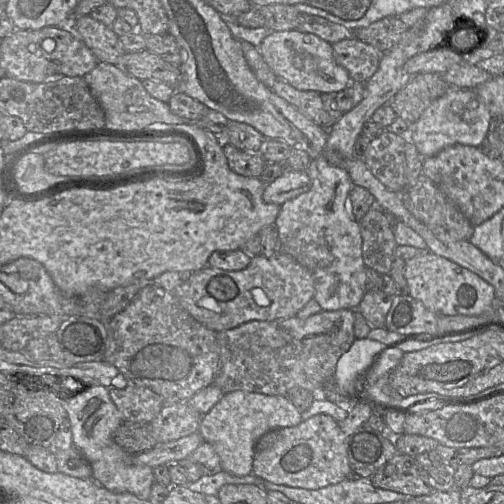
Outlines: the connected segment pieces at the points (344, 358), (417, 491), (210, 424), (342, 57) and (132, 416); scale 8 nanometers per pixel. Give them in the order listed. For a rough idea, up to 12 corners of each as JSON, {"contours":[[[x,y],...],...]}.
{"contours":[[[369,337],[354,340],[339,358],[333,384],[354,393],[358,375],[383,346]],[[397,453],[371,477],[376,488],[416,498],[435,491],[414,457]],[[233,391],[199,432],[223,471],[247,476],[267,432],[302,414],[286,395]],[[357,37],[332,44],[351,81],[366,83],[383,52]],[[146,387],[109,391],[123,422],[151,423],[165,406]]]}

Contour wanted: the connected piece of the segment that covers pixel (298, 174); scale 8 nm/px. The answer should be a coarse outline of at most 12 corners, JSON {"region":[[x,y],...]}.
{"region":[[286,167],[265,186],[266,203],[282,206],[309,188],[306,171]]}

